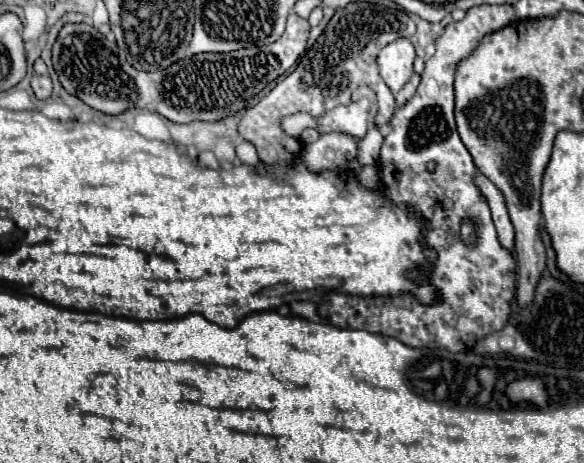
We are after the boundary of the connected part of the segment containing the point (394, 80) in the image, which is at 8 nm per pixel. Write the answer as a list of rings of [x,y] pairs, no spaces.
[[[398,38],[396,42],[390,42],[380,50],[378,54],[380,76],[394,94],[410,80],[414,72],[412,68],[414,58],[416,58],[416,52],[408,38]]]

